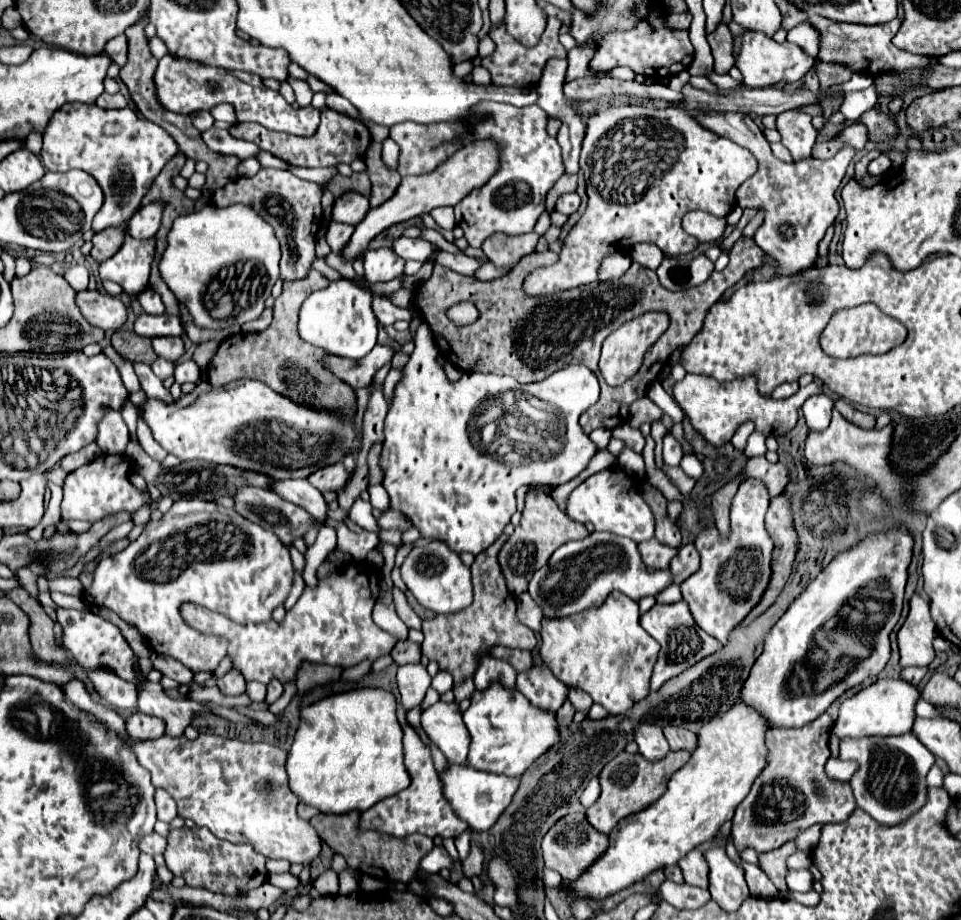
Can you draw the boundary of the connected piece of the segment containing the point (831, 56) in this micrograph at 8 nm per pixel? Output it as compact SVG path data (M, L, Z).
M810 17L808 19L822 35L822 41L820 41L820 61L846 61L848 65L854 65L856 71L862 71L862 73L886 73L890 69L908 69L908 67L914 67L914 65L926 65L926 57L918 57L918 55L912 55L912 53L906 53L902 49L898 49L894 43L892 43L892 37L898 33L900 29L900 19L892 19L888 23L882 23L882 25L854 25L854 23L836 23L836 21L830 21L830 19L824 19L824 17Z

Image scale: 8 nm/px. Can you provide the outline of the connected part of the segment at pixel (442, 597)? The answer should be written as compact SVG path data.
M432 541L428 545L416 545L412 553L406 557L402 565L402 581L406 583L408 591L416 597L416 601L432 609L434 613L456 613L470 605L472 601L472 581L470 581L470 567L466 567L458 553L446 549L446 545Z

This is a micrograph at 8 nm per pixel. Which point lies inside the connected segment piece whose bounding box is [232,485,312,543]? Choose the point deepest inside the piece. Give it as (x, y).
(261, 506)

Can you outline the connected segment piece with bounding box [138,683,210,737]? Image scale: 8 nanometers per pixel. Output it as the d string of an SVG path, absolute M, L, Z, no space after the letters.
M146 683L146 689L138 691L138 709L142 713L154 715L166 723L164 735L180 737L184 729L192 723L196 715L210 713L202 703L184 699L184 697L168 697L158 683Z

